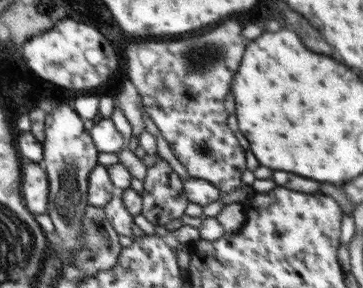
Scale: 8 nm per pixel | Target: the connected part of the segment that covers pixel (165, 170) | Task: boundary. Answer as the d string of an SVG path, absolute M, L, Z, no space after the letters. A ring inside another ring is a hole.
M155 151L158 161L146 169L141 215L153 225L166 225L173 219L179 219L189 205L185 197L183 182L170 165Z

